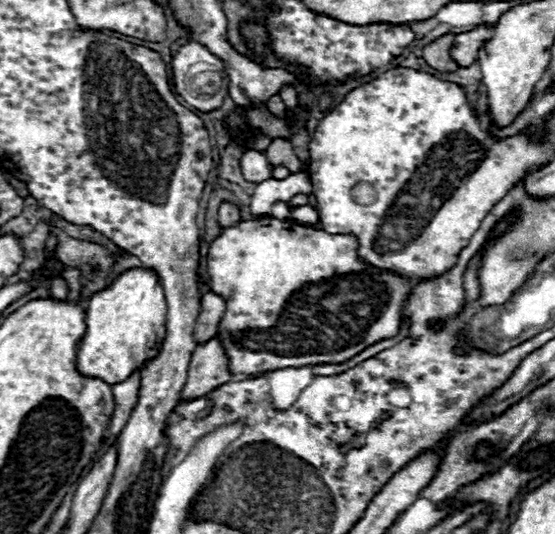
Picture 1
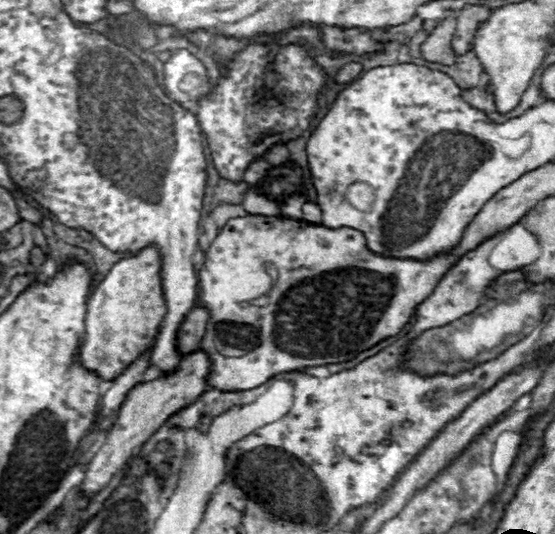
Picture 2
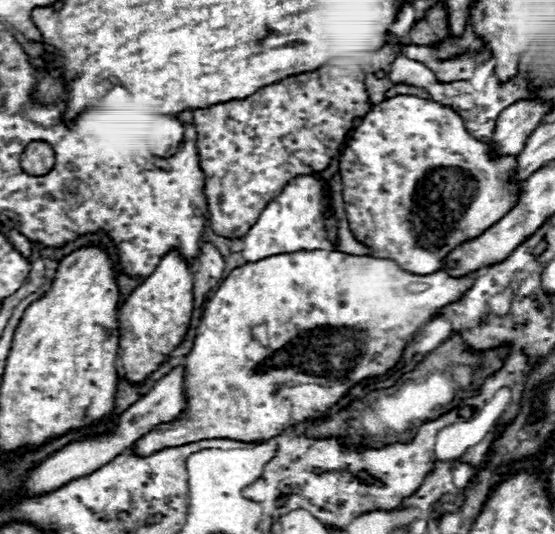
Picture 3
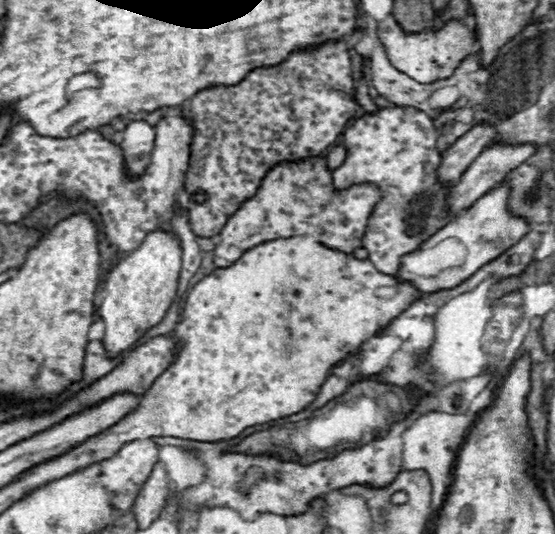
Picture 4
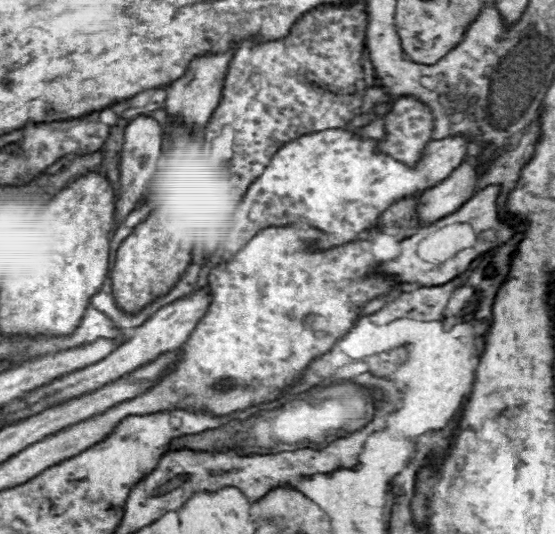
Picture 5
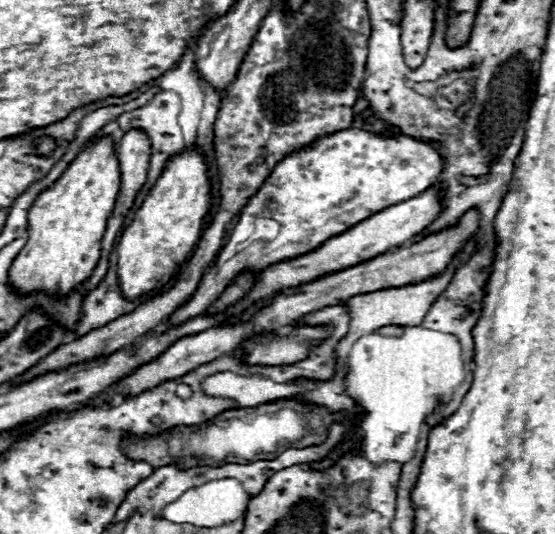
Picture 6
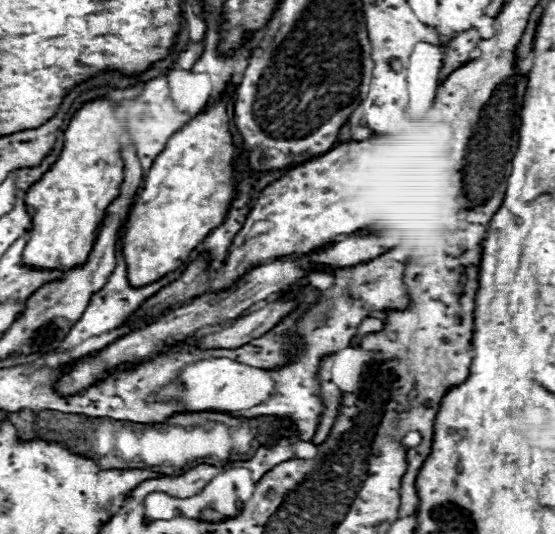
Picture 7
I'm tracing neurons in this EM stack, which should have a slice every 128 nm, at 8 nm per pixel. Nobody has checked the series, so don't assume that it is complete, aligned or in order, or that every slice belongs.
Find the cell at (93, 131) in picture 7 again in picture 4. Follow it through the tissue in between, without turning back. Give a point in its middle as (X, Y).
(35, 342)

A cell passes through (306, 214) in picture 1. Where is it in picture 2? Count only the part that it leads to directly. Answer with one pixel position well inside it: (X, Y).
(313, 214)

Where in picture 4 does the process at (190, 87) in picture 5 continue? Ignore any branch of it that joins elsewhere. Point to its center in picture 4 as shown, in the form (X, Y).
(7, 187)

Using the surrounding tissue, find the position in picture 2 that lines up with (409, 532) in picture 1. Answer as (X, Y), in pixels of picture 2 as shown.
(408, 532)

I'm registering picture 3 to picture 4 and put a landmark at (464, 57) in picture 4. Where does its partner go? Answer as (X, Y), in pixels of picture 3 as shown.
(481, 52)

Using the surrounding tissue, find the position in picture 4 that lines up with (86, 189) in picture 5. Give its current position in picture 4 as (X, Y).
(75, 209)

